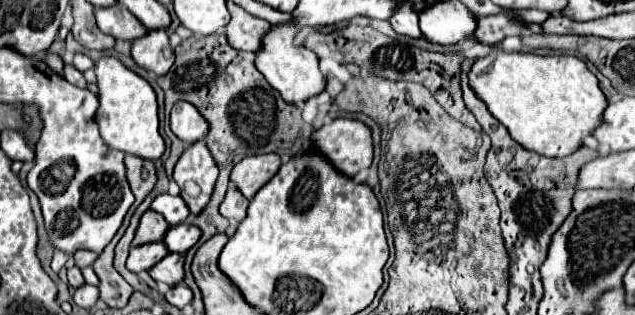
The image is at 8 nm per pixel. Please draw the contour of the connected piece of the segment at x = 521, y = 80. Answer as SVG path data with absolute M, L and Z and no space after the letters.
M496 51L474 61L470 73L470 87L480 101L486 103L488 111L508 129L514 141L524 149L536 151L546 157L564 157L576 151L586 135L590 135L598 125L604 109L604 93L598 87L598 79L582 59L575 56L541 56L534 53L504 53Z

